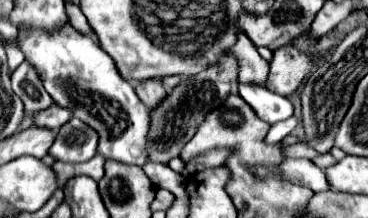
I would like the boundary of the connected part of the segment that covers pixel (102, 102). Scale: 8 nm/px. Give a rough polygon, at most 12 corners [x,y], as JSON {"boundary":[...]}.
{"boundary":[[20,30],[58,106],[104,158],[150,162],[150,110],[96,40]]}

